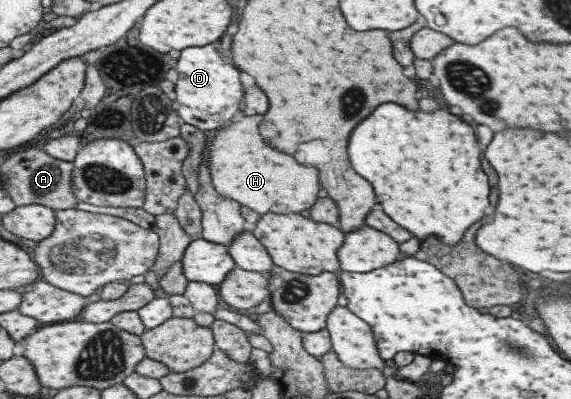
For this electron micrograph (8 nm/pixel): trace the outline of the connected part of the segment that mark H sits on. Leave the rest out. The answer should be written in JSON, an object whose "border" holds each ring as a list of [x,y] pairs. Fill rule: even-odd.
{"border":[[[246,116],[237,122],[229,122],[226,127],[220,127],[208,147],[208,174],[210,176],[213,189],[222,196],[235,200],[242,206],[250,208],[258,214],[275,212],[276,214],[298,213],[308,210],[318,198],[318,170],[300,166],[292,156],[276,152],[274,148],[268,146],[258,132],[262,116]]]}

